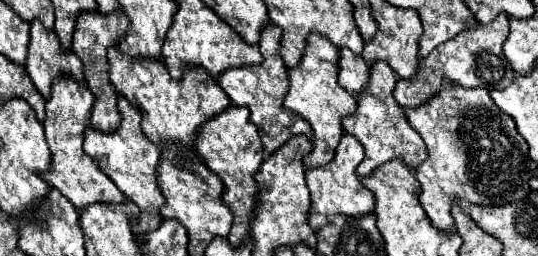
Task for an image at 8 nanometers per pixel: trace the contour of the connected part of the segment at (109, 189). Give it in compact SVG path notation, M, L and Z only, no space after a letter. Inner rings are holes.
M56 79L52 83L52 97L46 101L46 121L44 121L44 131L46 131L46 141L52 153L52 167L44 175L46 183L56 187L78 211L86 209L88 205L94 203L124 203L128 201L120 189L106 177L98 163L90 159L82 151L84 143L84 131L90 125L90 115L94 107L94 95L84 83L72 81L72 79Z

